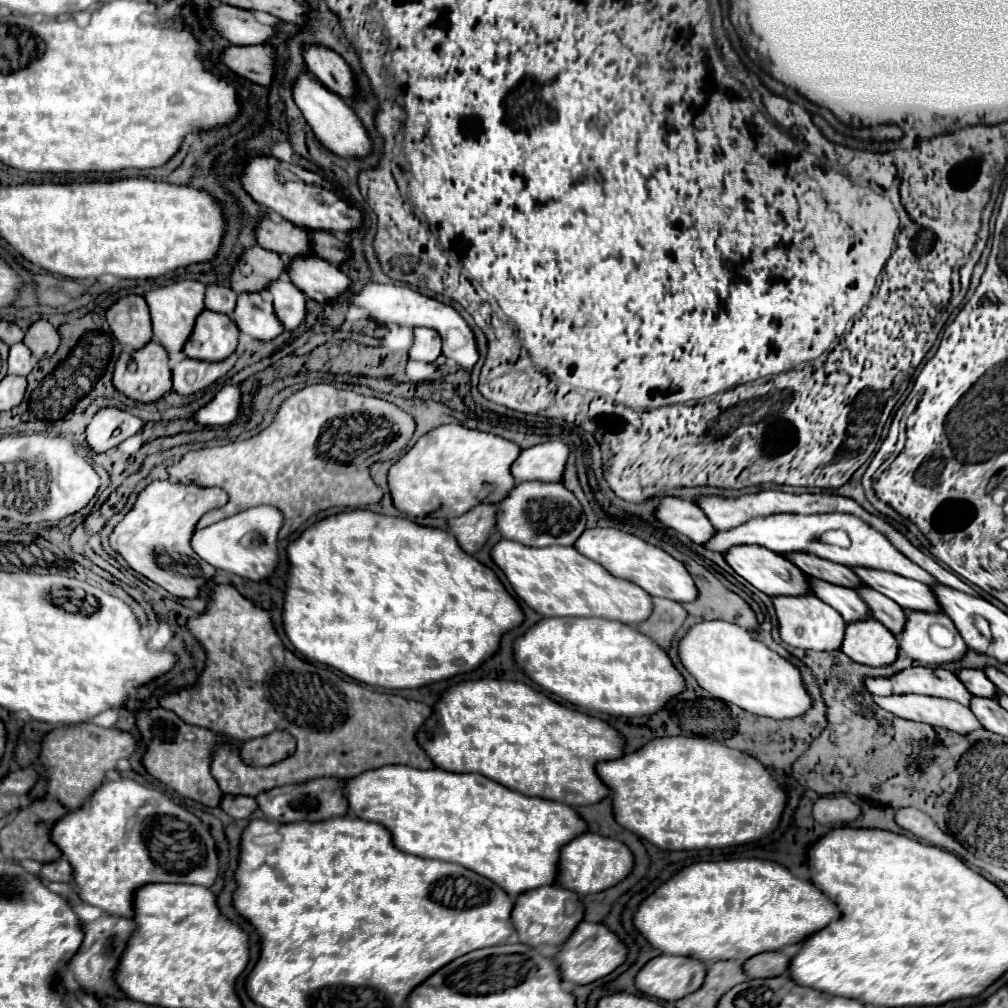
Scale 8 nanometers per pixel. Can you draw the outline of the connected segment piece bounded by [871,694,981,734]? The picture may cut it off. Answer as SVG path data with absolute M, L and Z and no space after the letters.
M871 694L871 698L883 710L887 710L899 718L905 718L905 720L927 722L933 726L961 732L961 734L981 728L979 720L973 716L973 712L967 706L953 702L953 700L941 700L935 696L919 696L919 694L907 694L907 696Z

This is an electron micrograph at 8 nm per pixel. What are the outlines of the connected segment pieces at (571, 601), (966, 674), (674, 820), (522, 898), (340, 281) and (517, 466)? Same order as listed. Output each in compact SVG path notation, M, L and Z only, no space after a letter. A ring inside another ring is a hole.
M501 540L493 546L491 558L511 582L515 594L541 616L599 616L637 624L647 620L653 610L651 596L645 590L611 576L603 566L579 554L573 546L529 548L519 542Z
M961 668L961 670L957 670L957 678L967 686L967 690L969 690L973 696L995 698L995 694L997 694L995 686L991 684L991 680L989 680L981 670Z
M655 738L631 754L597 762L595 770L603 784L611 790L613 816L617 824L663 850L725 848L759 840L775 830L785 808L785 792L753 756L709 738Z
M555 884L541 886L541 888L527 890L527 892L519 894L515 900L515 908L511 912L513 928L515 928L515 922L541 922L543 932L535 938L529 938L527 944L531 944L531 946L539 946L543 942L557 944L557 946L563 944L569 938L569 934L575 930L575 924L581 922L581 918L583 918L583 904L581 904L579 896L575 892L559 888ZM563 902L565 902L565 910L563 910Z
M295 256L295 260L289 258L285 274L299 290L317 302L335 300L351 284L339 266L317 256Z
M543 442L527 450L521 450L519 458L511 464L511 474L515 482L561 482L567 456L569 448L563 442Z

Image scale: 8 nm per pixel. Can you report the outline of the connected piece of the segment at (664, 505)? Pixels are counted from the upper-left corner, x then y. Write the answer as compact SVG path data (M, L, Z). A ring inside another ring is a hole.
M663 496L655 510L655 518L697 544L705 544L715 532L707 516L695 504L683 500L681 496Z

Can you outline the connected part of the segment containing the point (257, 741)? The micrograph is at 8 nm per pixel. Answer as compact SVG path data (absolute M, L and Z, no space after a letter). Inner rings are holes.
M271 732L265 738L253 738L243 744L243 760L251 766L269 766L295 752L295 740L287 732Z

